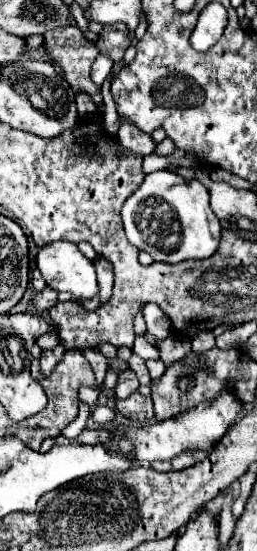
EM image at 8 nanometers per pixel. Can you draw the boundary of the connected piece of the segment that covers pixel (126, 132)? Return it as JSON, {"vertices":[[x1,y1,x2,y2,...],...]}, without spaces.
{"vertices":[[120,118,118,142,120,142,124,148,128,148,128,150,132,150,132,152,136,152,136,154,140,154,140,156,154,154,154,150,156,150,156,142,152,140,152,136,146,134,146,132,142,132,140,128,136,128,134,124,130,124,130,122,124,120,124,118]]}

